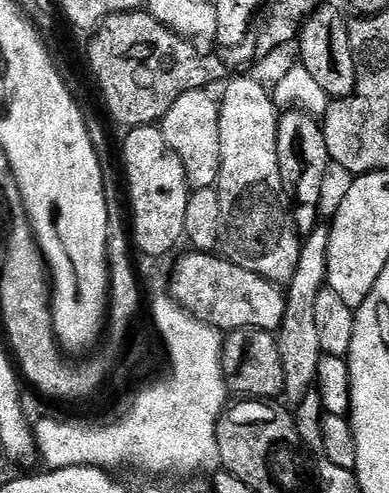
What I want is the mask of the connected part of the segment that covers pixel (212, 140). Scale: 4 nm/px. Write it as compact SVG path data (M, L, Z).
M206 89L184 93L184 97L180 97L160 120L164 141L168 141L176 157L184 161L184 173L194 189L214 187L220 177L220 103L210 94Z

